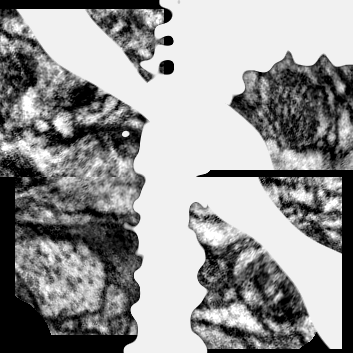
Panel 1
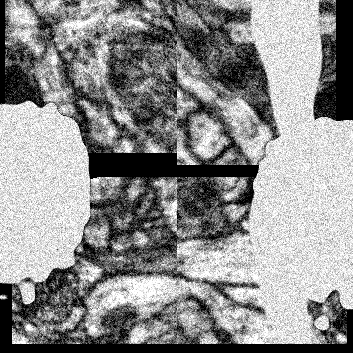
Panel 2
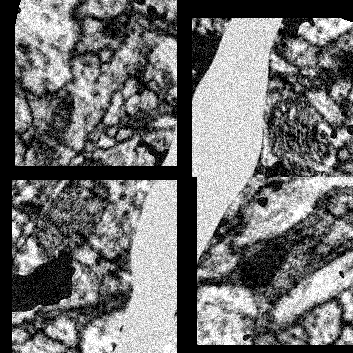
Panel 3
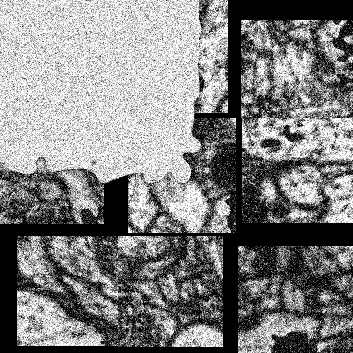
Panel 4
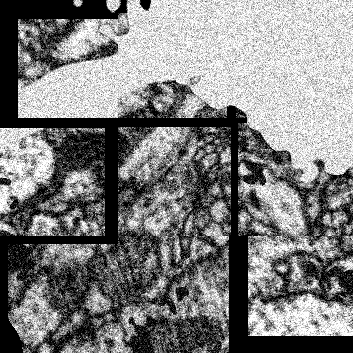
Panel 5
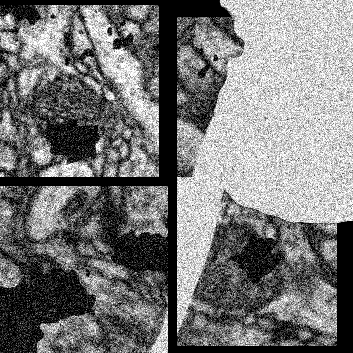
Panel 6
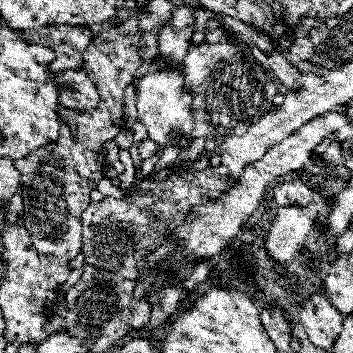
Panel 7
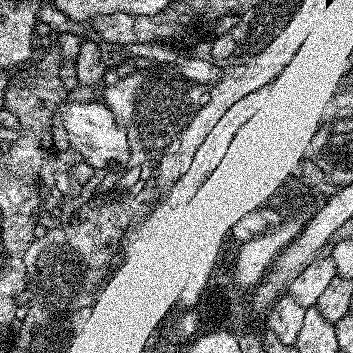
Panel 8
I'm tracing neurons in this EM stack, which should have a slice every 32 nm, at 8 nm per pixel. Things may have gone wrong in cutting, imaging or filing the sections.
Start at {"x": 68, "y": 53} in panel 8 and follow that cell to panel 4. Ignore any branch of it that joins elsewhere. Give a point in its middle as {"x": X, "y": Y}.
{"x": 182, "y": 270}

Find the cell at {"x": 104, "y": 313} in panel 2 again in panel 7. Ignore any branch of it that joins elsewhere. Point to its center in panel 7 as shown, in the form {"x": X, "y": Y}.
{"x": 159, "y": 102}

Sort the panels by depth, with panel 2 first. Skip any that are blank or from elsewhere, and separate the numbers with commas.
2, 4, 6, 3, 5, 8, 7, 1

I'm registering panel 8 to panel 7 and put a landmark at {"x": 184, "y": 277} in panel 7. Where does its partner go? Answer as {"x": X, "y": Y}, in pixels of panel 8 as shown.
{"x": 176, "y": 335}

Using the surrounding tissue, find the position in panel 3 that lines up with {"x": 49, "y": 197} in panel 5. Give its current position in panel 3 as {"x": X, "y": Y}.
{"x": 114, "y": 299}

